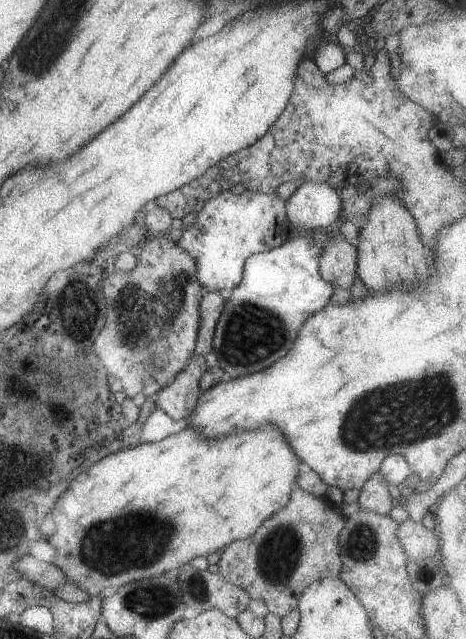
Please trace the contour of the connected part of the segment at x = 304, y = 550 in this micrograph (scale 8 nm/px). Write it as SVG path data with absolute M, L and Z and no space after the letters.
M292 487L286 504L265 518L250 538L235 540L225 546L217 563L218 574L225 581L241 587L250 598L263 601L269 612L282 618L296 607L306 585L313 580L338 577L342 561L338 556L337 538L344 520L339 507L328 499L315 497L299 487Z

